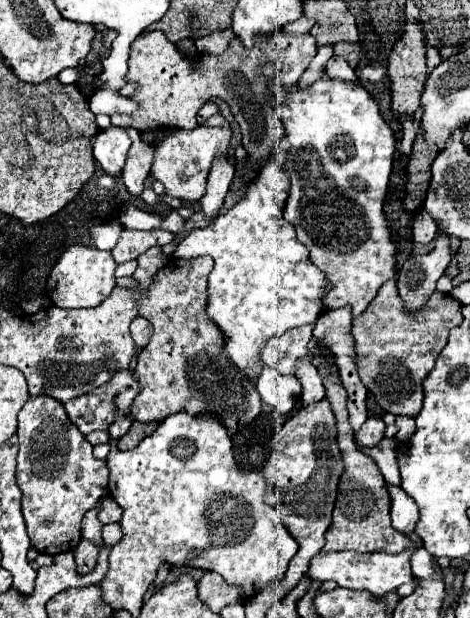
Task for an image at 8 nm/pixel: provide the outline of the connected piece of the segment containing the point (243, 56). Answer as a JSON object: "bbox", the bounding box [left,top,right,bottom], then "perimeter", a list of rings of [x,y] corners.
{"bbox":[112,31,318,183],"perimeter":[[[148,31],[132,41],[126,73],[126,83],[136,85],[136,91],[130,95],[130,99],[138,103],[138,109],[132,115],[112,115],[112,125],[132,127],[140,133],[158,125],[194,129],[198,125],[198,109],[208,101],[208,93],[216,93],[230,105],[230,111],[240,125],[242,145],[248,153],[248,163],[242,175],[246,175],[248,183],[254,177],[254,165],[266,161],[272,155],[278,139],[284,133],[284,127],[274,113],[274,105],[266,99],[268,77],[262,75],[262,65],[268,61],[282,63],[284,69],[280,79],[284,83],[294,83],[308,69],[316,51],[318,47],[312,35],[290,35],[286,31],[278,31],[268,41],[256,41],[252,49],[246,49],[240,39],[232,39],[220,57],[200,55],[198,59],[186,59],[162,31]]]}

